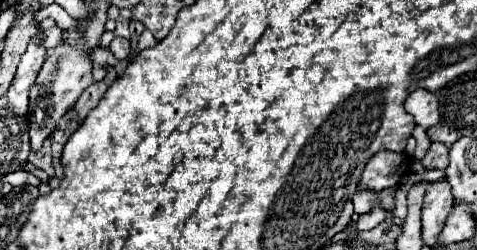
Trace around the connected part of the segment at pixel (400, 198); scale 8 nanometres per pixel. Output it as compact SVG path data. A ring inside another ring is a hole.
M401 189L395 191L395 209L391 213L393 213L395 221L397 221L397 217L403 221L405 213L407 213L407 197L405 197L405 193Z

